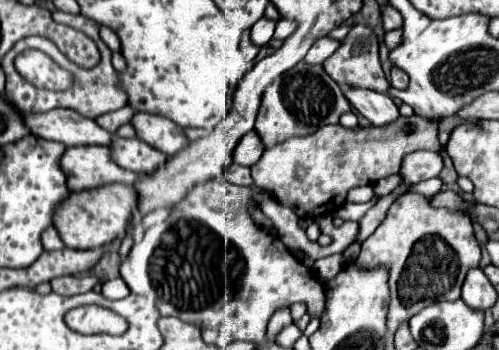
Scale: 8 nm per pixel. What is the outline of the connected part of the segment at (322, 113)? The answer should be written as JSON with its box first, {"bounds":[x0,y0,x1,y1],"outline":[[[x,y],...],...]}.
{"bounds":[255,61,351,147],"outline":[[[299,61],[295,69],[279,75],[265,89],[255,121],[255,131],[265,147],[273,147],[289,137],[311,135],[323,125],[337,123],[347,111],[351,111],[347,97],[343,95],[341,87],[325,73],[325,69],[321,65],[307,65],[305,61]]]}

